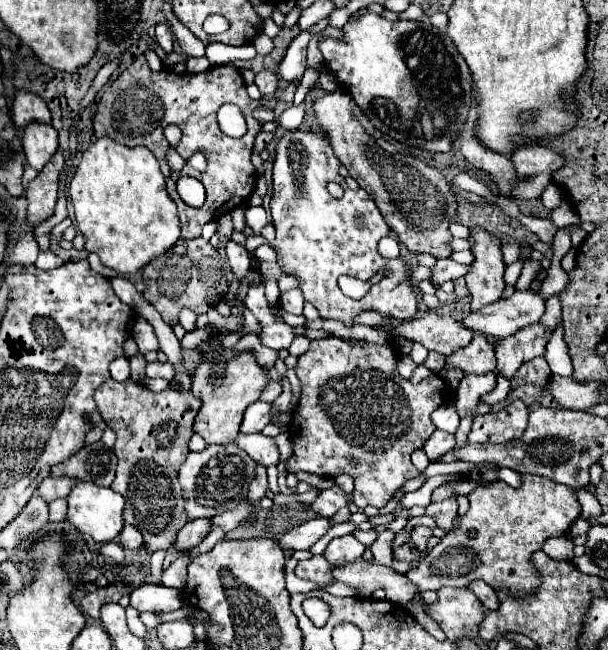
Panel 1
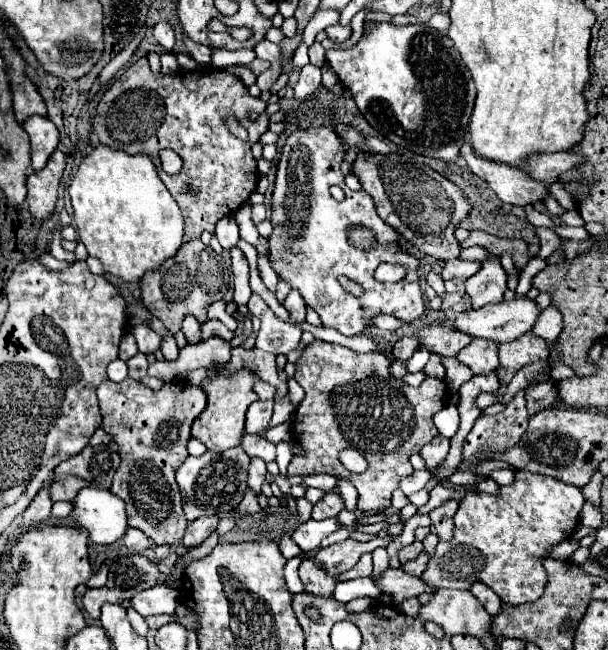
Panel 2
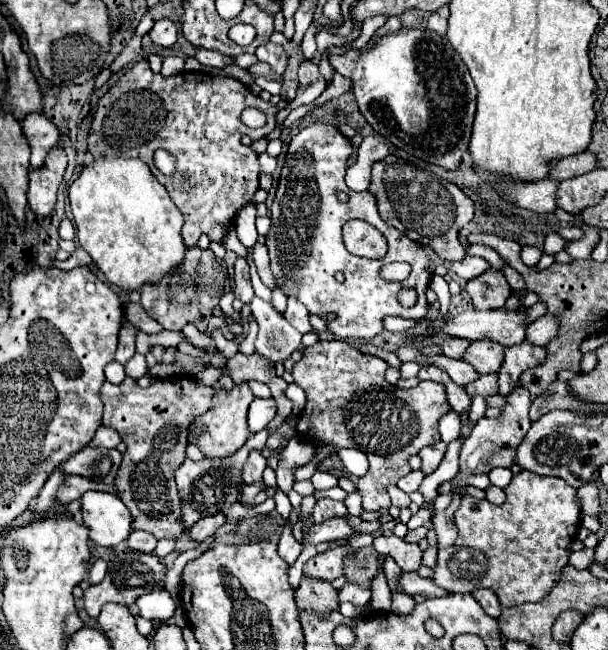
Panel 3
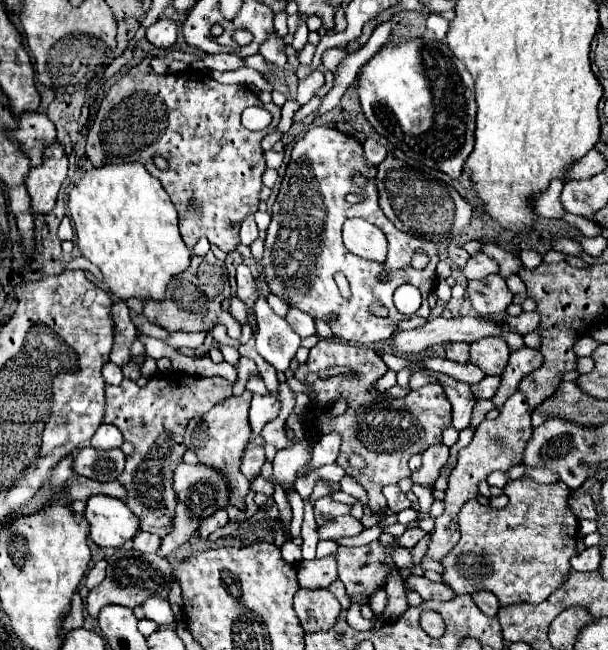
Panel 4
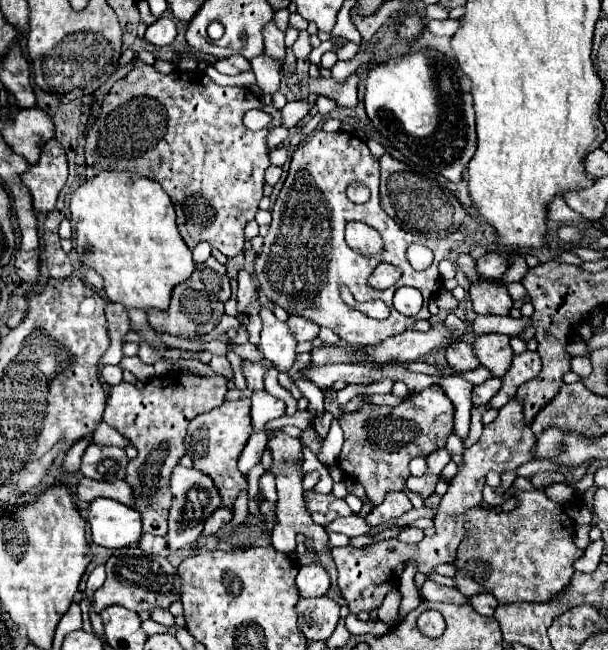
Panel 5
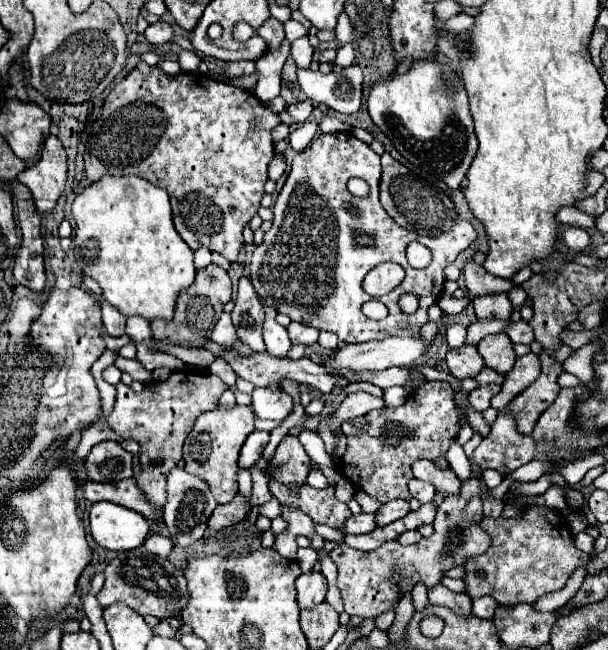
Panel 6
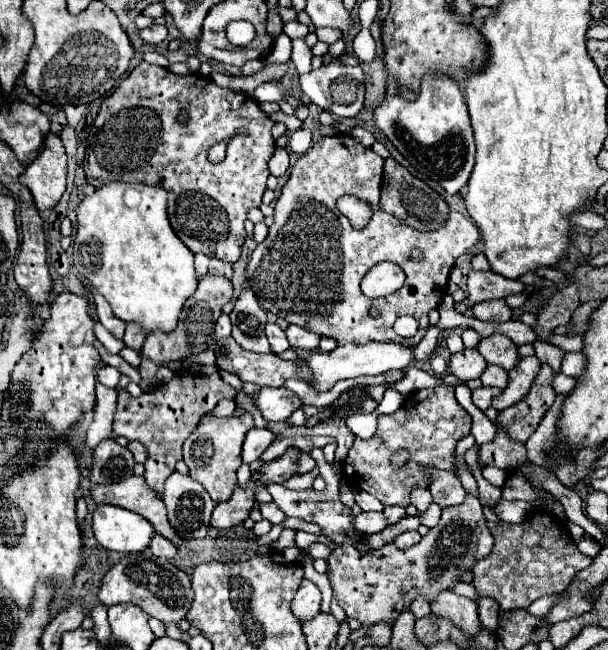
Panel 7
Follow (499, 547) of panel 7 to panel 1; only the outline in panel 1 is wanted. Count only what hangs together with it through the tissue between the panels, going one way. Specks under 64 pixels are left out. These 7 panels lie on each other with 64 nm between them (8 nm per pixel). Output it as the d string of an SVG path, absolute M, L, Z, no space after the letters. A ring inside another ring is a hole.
M522 474L518 488L492 482L470 492L468 500L470 508L464 516L458 516L458 526L450 530L406 578L414 582L420 592L440 590L442 586L464 588L474 580L484 580L494 590L508 588L516 598L534 594L540 588L540 572L530 558L542 550L548 538L564 536L580 516L580 502L574 488L556 484L544 476Z

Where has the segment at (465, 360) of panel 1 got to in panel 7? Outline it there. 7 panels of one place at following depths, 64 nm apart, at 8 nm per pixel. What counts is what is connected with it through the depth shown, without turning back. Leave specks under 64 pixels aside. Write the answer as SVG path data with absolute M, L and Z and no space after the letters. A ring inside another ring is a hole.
M492 334L488 338L482 338L476 350L482 354L482 358L488 364L502 366L504 370L514 368L518 364L518 360L520 360L518 346L504 334Z

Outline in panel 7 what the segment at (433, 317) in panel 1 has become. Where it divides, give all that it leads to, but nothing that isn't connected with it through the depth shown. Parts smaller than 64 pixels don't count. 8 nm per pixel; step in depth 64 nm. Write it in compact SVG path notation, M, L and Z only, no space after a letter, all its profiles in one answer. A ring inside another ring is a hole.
M464 348L462 352L452 354L448 366L456 378L460 378L462 382L468 382L472 378L480 378L480 374L484 372L484 368L488 364L484 364L484 358L478 354L476 348L472 348L472 350Z

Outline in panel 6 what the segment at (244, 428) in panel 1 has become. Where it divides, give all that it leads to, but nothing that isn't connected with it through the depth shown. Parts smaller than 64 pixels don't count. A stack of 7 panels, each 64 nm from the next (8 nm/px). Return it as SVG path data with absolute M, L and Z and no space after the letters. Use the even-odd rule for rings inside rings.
M256 388L252 392L252 408L254 414L262 420L282 422L292 412L292 396L282 390Z

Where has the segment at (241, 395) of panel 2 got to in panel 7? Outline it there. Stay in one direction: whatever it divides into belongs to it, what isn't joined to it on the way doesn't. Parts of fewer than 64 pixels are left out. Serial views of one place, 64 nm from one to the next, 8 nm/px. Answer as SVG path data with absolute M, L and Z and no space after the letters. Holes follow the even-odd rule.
M244 414L240 418L232 416L228 420L204 416L198 428L184 442L184 462L190 468L190 476L196 482L204 484L214 502L226 502L232 496L232 490L236 486L236 470L242 466L242 442L252 426L254 420L250 414Z

